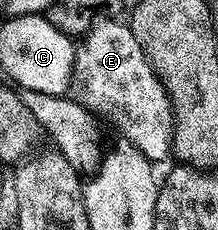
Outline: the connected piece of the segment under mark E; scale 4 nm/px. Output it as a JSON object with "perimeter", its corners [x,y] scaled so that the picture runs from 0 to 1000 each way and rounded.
{"perimeter":[[[472,78],[372,161],[339,261],[330,400],[358,448],[385,457],[417,491],[459,487],[505,509],[560,570],[555,587],[619,626],[693,704],[784,691],[798,639],[798,461],[739,335],[706,313],[706,291],[642,183],[624,183],[624,148],[606,148],[592,100],[546,96],[523,78]]]}

